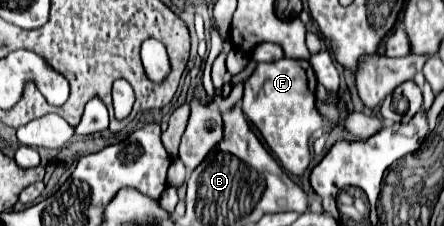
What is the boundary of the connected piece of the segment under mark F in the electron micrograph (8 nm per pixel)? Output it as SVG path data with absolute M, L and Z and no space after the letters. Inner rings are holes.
M281 58L277 62L257 64L255 72L245 82L243 112L259 128L267 146L273 150L277 160L287 172L303 174L311 162L309 136L327 126L315 106L317 78L309 62Z

